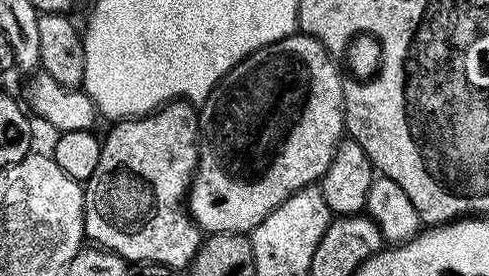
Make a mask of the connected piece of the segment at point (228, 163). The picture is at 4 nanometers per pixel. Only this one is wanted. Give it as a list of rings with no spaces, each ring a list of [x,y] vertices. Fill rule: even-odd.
[[[297,31],[290,37],[283,37],[281,41],[275,41],[273,45],[262,47],[254,51],[250,56],[243,57],[220,82],[212,88],[212,93],[199,106],[200,120],[200,158],[196,164],[196,174],[192,176],[192,186],[188,188],[187,206],[188,212],[192,214],[196,224],[200,226],[205,234],[209,233],[247,233],[251,234],[253,229],[270,215],[290,195],[298,191],[315,186],[330,167],[330,163],[336,155],[342,138],[345,136],[344,128],[344,92],[342,83],[345,78],[340,74],[340,69],[335,65],[333,54],[326,51],[326,47],[318,39],[306,37]]]

